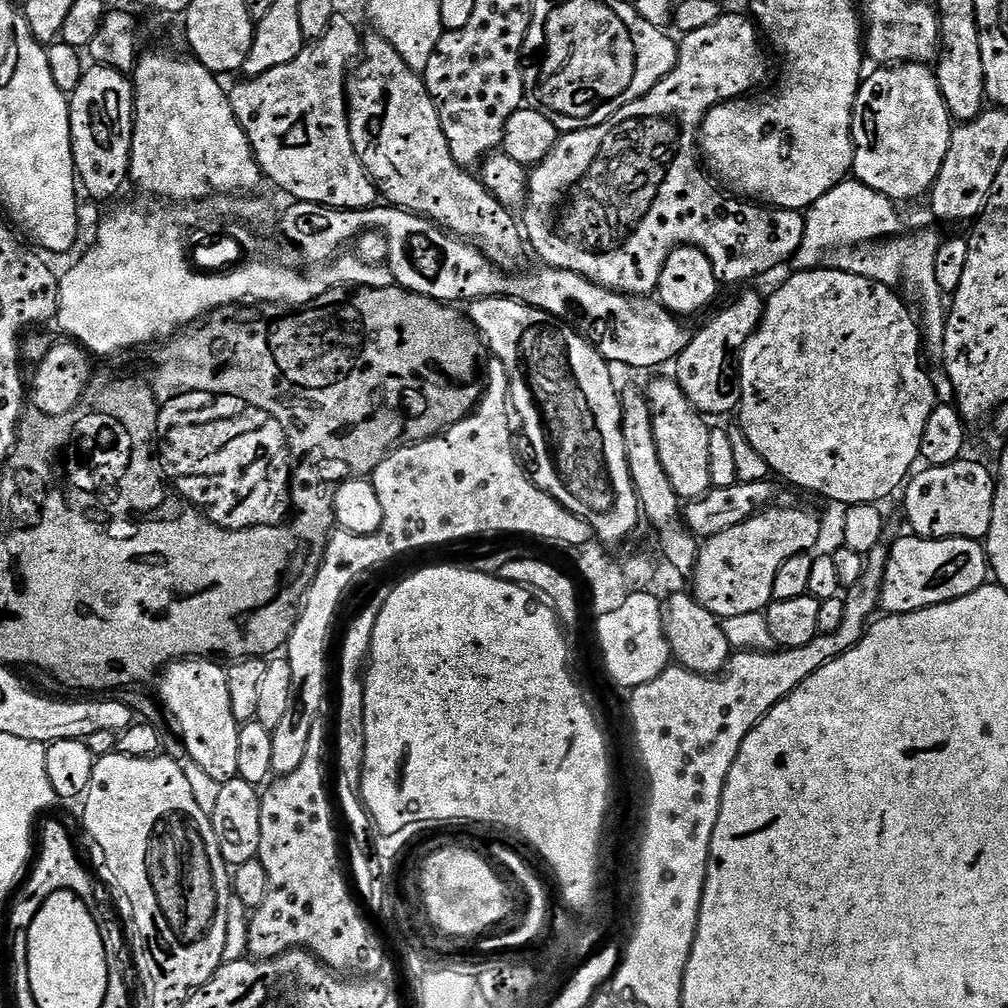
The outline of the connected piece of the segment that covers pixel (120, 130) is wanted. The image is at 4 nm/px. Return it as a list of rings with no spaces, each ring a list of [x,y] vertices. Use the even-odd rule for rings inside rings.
[[[92,66],[85,71],[80,85],[70,93],[70,130],[72,153],[78,184],[96,200],[108,200],[130,180],[128,167],[132,153],[134,84],[125,73],[113,68]]]

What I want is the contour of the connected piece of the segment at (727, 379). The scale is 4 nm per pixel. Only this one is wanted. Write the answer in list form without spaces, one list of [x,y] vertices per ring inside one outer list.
[[[756,292],[742,293],[729,308],[722,309],[697,336],[695,333],[689,339],[686,350],[682,350],[680,359],[675,361],[674,379],[701,414],[709,417],[724,416],[727,412],[735,413],[739,409],[742,398],[739,382],[740,352],[762,322],[765,303],[763,295],[760,297]]]

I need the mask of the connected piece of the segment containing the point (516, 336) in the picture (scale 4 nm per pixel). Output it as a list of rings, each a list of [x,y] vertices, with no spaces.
[[[487,296],[481,300],[473,300],[467,305],[466,315],[472,325],[480,331],[484,337],[491,355],[501,360],[508,367],[508,380],[512,384],[510,393],[510,404],[514,409],[514,416],[520,419],[524,427],[524,436],[528,439],[528,448],[532,451],[532,468],[530,464],[530,475],[532,481],[546,494],[550,494],[566,510],[573,512],[578,518],[582,518],[591,526],[595,539],[605,546],[620,544],[636,528],[636,523],[641,523],[642,509],[640,499],[636,493],[634,482],[630,478],[630,462],[626,458],[626,442],[622,438],[622,410],[620,409],[621,393],[616,392],[616,384],[612,381],[613,369],[604,356],[590,343],[571,323],[543,312],[541,308],[531,308],[521,300],[513,300],[503,296]]]

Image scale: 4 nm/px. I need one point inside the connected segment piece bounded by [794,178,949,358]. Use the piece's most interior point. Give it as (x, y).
(854, 229)

